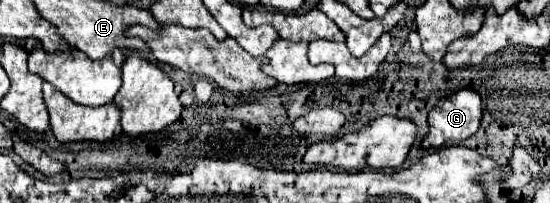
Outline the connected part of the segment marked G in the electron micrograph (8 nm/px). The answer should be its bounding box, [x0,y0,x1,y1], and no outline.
[422,89,482,149]

